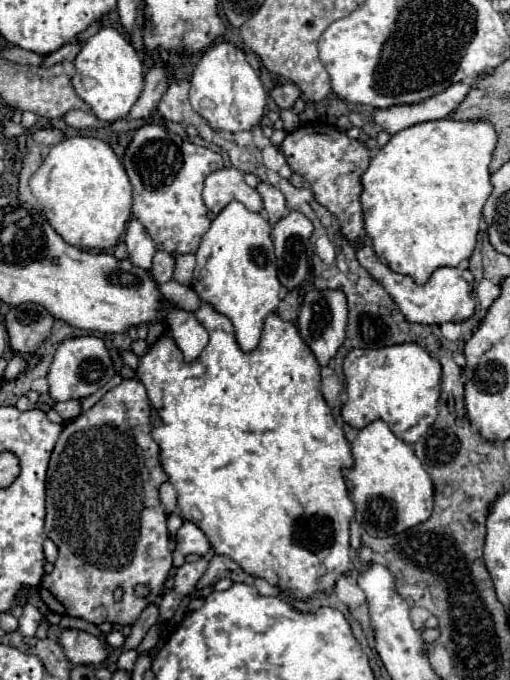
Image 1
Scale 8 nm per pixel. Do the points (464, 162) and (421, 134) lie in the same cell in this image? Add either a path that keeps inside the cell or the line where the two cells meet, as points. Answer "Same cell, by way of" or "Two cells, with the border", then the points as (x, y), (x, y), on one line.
Same cell, by way of (418, 147)

